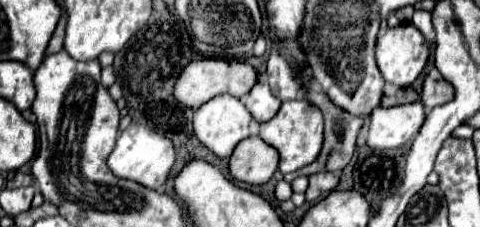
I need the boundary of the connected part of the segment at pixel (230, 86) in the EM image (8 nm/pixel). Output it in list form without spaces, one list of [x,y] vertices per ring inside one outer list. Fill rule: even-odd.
[[[207,56],[207,58],[187,62],[187,66],[181,70],[181,74],[175,82],[173,96],[177,102],[197,110],[207,100],[211,100],[215,94],[231,94],[235,98],[241,98],[243,94],[247,94],[247,90],[251,90],[251,86],[255,86],[255,82],[257,82],[257,72],[251,64],[239,62],[239,60],[223,60],[223,58]]]

